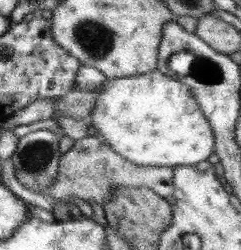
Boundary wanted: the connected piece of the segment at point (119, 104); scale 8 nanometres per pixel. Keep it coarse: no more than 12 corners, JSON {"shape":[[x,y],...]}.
{"shape":[[153,70],[107,80],[92,132],[140,166],[214,152],[192,89]]}

